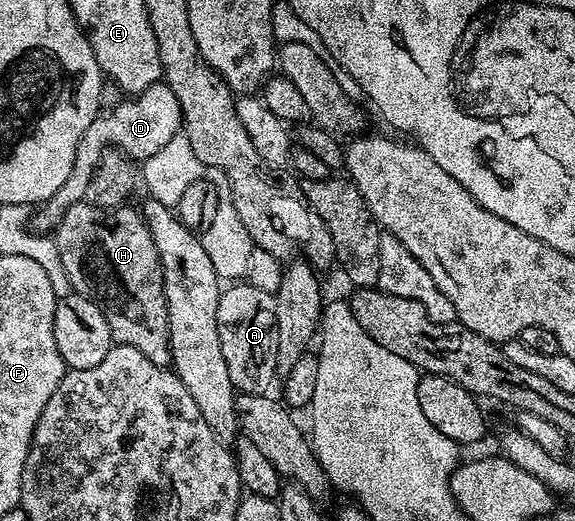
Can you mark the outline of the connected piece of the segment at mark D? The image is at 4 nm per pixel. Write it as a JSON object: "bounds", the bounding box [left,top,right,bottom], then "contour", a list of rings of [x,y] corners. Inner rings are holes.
{"bounds":[29,82,183,234],"contour":[[[160,82],[149,86],[149,90],[132,95],[130,98],[124,99],[111,111],[104,111],[95,117],[93,122],[89,122],[89,130],[85,130],[85,134],[81,134],[81,142],[77,142],[77,158],[73,158],[73,170],[69,170],[69,178],[65,178],[65,186],[61,186],[61,190],[57,190],[57,194],[53,194],[53,198],[43,201],[34,209],[33,215],[30,217],[29,224],[34,231],[40,234],[54,233],[55,227],[63,220],[63,215],[69,206],[80,203],[86,197],[89,190],[89,182],[91,175],[95,172],[100,160],[105,155],[105,150],[115,149],[122,155],[126,156],[132,162],[144,162],[156,154],[157,150],[161,150],[174,135],[181,132],[183,127],[183,115],[181,114],[181,106],[177,102],[177,94],[173,94],[166,82]]]}

